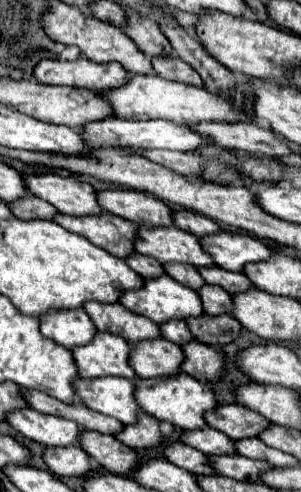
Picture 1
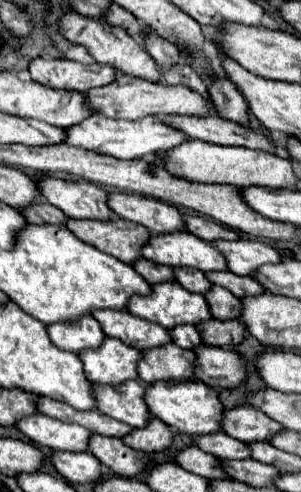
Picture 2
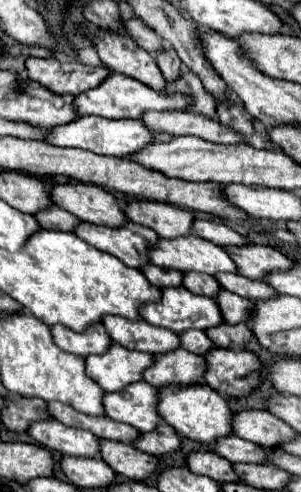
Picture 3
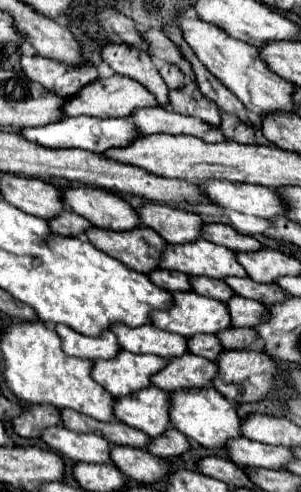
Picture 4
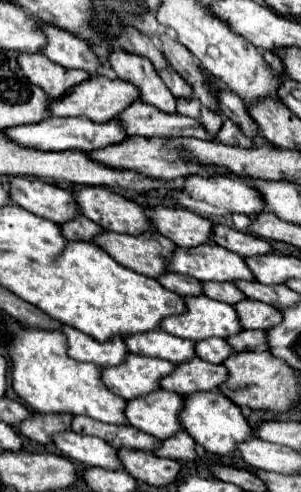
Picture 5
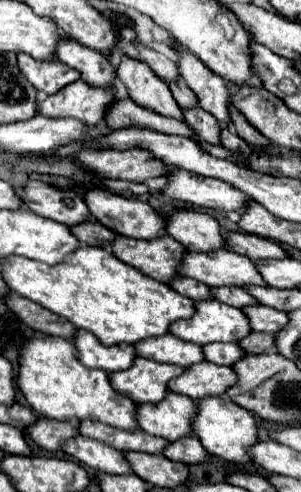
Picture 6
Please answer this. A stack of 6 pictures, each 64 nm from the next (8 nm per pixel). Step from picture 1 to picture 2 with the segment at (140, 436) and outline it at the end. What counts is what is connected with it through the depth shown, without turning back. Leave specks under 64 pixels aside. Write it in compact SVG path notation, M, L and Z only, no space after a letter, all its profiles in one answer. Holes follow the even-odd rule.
M152 418L152 422L148 422L146 428L134 430L124 438L124 444L128 444L134 450L142 450L142 452L162 452L166 448L172 446L172 432L168 428L168 424L164 424L158 418Z

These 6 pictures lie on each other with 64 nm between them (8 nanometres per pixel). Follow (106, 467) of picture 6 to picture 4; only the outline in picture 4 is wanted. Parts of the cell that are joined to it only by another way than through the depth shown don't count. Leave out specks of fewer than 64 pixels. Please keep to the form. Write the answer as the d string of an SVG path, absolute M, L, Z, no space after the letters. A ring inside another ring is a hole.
M64 426L48 428L42 432L42 440L62 456L76 460L76 462L90 462L90 464L112 464L110 460L110 444L108 440L96 434L78 434Z

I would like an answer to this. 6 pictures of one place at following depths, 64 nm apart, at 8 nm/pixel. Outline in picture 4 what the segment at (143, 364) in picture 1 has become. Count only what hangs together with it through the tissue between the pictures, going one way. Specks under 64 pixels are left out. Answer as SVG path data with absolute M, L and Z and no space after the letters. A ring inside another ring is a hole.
M184 354L182 358L168 360L168 366L152 376L152 384L166 392L204 388L212 386L216 372L216 362L208 362L196 354Z

